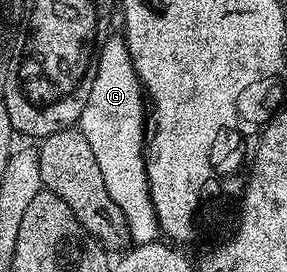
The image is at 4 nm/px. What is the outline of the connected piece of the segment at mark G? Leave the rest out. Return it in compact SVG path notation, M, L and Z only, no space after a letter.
M119 35L110 36L103 42L98 55L97 74L93 79L92 91L89 91L89 103L85 103L85 111L81 111L78 128L89 139L89 147L97 159L97 167L101 167L101 176L105 179L105 188L117 207L121 207L121 215L125 215L125 223L129 223L129 235L135 245L144 245L160 240L157 211L153 211L153 199L149 195L149 183L145 171L145 126L149 121L149 109L145 104L143 87L133 67L128 53L126 41Z

